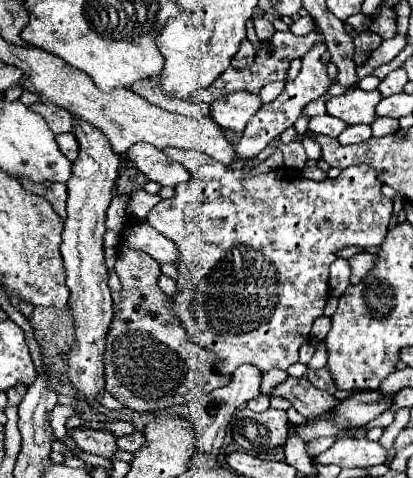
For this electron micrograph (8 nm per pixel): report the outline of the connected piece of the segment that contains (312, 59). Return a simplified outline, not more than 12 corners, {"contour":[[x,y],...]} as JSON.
{"contour":[[325,42],[301,58],[283,94],[249,120],[239,158],[255,158],[323,98],[333,80]]}

